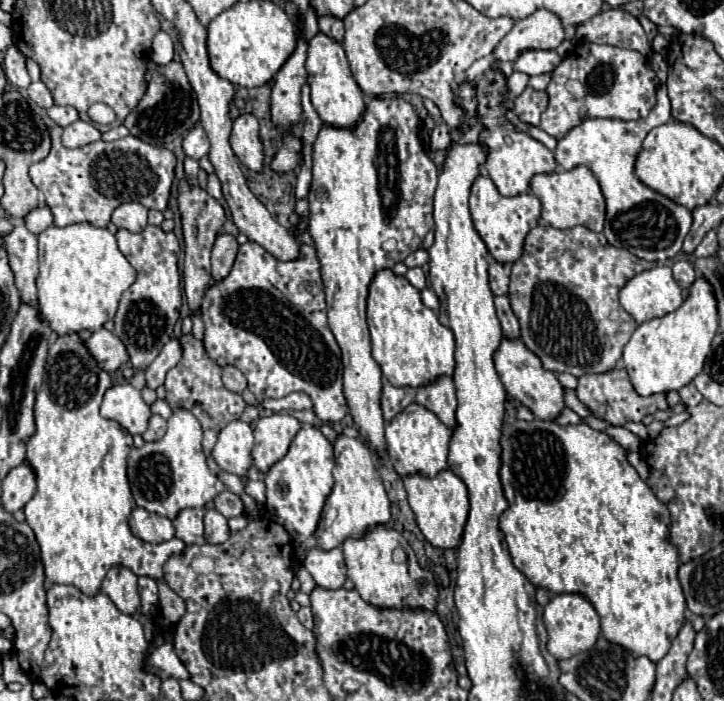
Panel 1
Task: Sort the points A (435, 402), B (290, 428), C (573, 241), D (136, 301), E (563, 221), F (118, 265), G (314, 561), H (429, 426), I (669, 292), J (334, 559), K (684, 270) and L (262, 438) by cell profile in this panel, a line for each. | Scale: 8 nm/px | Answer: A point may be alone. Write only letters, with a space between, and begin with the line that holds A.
A
B L
C
D
E
F
G J
H
I
K

